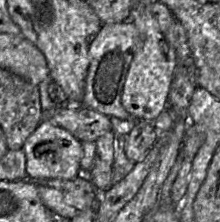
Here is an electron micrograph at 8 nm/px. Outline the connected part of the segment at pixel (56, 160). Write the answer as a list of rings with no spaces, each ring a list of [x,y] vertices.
[[[42,120],[34,132],[23,145],[26,155],[26,172],[29,179],[48,180],[66,179],[70,180],[82,175],[80,161],[83,156],[83,145],[69,131]]]

